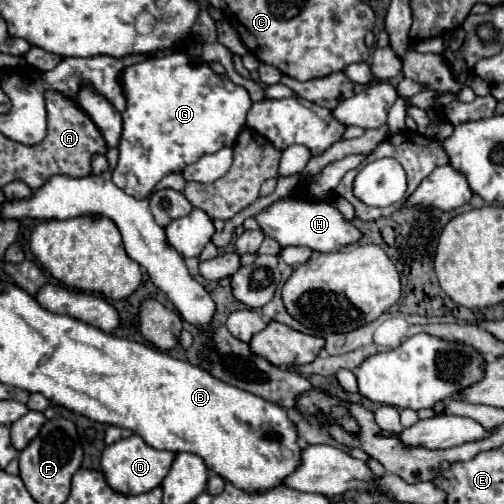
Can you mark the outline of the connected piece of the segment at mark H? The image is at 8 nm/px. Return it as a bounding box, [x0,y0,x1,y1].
[254,198,360,252]

